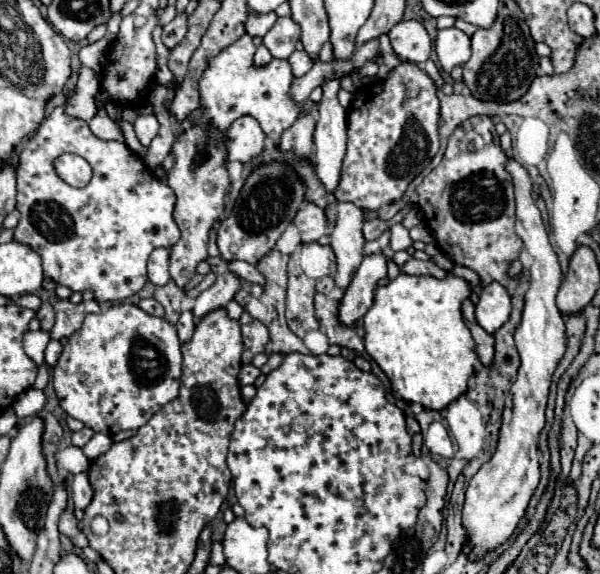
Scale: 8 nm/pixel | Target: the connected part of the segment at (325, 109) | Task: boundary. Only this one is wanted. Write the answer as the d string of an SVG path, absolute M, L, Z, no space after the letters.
M340 77L336 81L324 81L322 85L322 101L318 103L318 121L316 121L316 131L314 131L314 163L316 163L316 173L320 181L328 187L328 191L334 191L340 179L340 167L346 151L346 109L338 101L338 89L340 89Z

